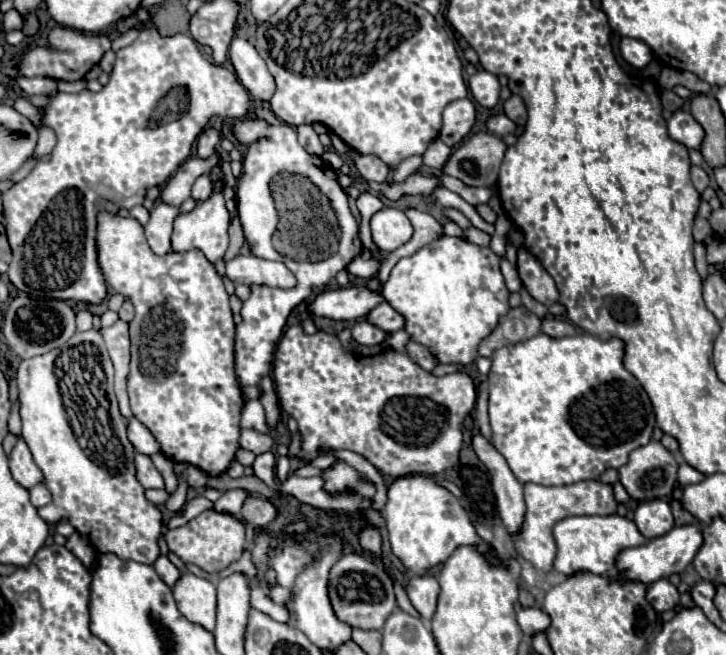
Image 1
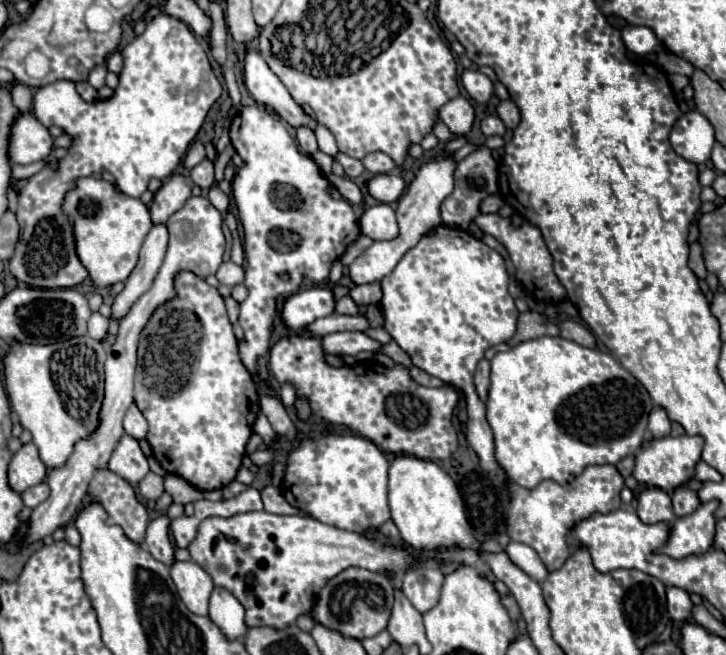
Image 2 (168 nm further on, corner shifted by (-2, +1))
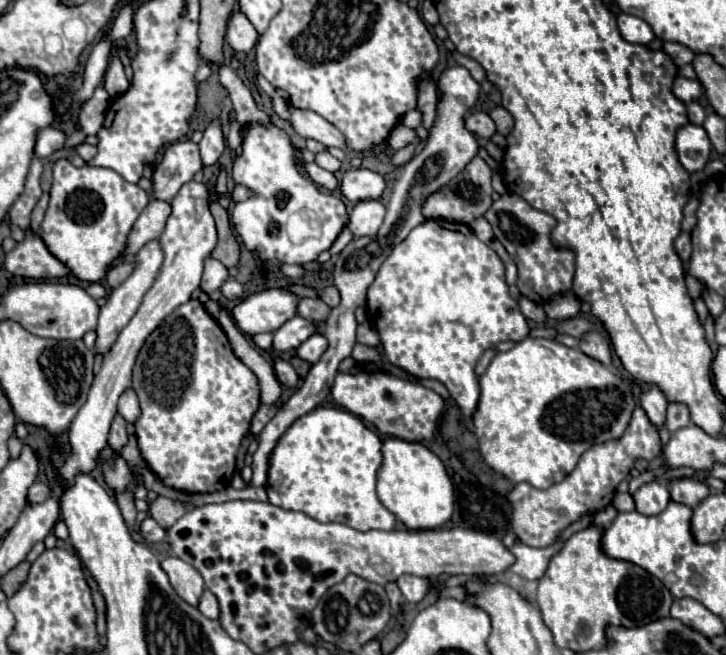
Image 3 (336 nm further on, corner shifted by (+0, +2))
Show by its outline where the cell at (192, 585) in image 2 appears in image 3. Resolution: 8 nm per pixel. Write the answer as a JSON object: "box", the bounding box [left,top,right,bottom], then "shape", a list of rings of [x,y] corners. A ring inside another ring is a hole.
{"box":[160,555,204,607],"shape":[[[170,555],[164,557],[160,561],[160,567],[164,569],[164,573],[168,575],[174,591],[192,607],[196,607],[196,601],[202,597],[204,593],[204,579],[200,577],[200,573],[186,561]]]}

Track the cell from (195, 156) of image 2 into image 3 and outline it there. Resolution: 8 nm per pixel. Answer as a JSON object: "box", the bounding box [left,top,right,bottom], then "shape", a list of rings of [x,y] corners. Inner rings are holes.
{"box":[152,139,202,203],"shape":[[[182,139],[176,141],[172,145],[168,145],[160,157],[160,161],[154,163],[154,173],[152,173],[152,197],[158,201],[166,201],[172,203],[174,195],[178,193],[178,189],[188,183],[198,171],[202,171],[202,157],[200,157],[200,149],[194,141],[190,139]]]}

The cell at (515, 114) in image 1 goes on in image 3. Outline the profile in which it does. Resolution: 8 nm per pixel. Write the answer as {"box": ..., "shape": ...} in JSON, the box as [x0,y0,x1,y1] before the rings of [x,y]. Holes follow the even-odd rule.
{"box":[490,107,514,137],"shape":[[[496,107],[494,111],[490,111],[490,117],[492,117],[492,121],[496,123],[496,129],[498,129],[500,135],[506,137],[506,135],[512,131],[514,121],[512,121],[512,115],[510,115],[504,107]]]}

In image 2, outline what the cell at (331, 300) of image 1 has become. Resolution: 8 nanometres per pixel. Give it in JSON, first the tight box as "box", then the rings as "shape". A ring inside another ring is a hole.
{"box":[282,288,334,330],"shape":[[[328,288],[302,290],[284,302],[282,318],[290,330],[302,330],[314,320],[334,314],[334,304],[334,292]]]}

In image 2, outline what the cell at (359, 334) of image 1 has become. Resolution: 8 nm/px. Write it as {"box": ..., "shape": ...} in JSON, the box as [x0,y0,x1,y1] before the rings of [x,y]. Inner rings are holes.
{"box":[322,332,382,356],"shape":[[[336,332],[336,334],[328,334],[328,336],[322,338],[322,344],[324,344],[324,350],[328,354],[336,354],[336,356],[340,356],[340,354],[356,356],[362,350],[378,354],[380,348],[382,348],[382,344],[378,340],[370,338],[364,332]]]}

